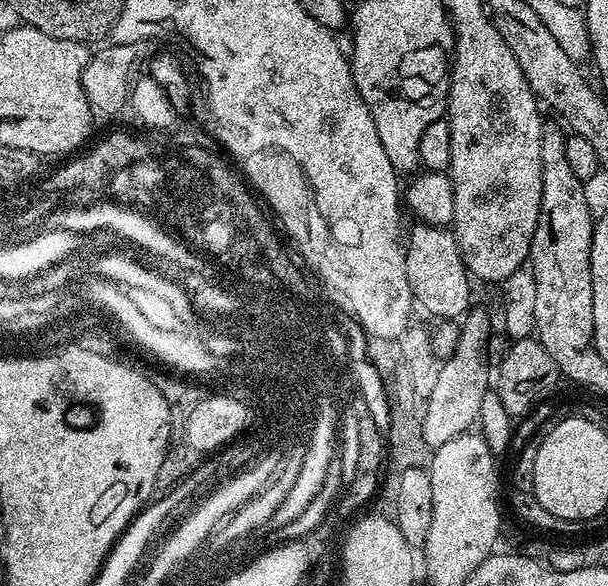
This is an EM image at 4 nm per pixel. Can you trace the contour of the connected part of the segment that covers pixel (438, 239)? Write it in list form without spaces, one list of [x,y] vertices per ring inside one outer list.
[[[438,226],[415,227],[412,235],[407,235],[404,259],[406,260],[406,276],[412,289],[415,305],[420,306],[436,320],[460,320],[468,313],[468,282],[470,275],[464,266],[460,249],[456,243],[456,235],[451,229]]]

